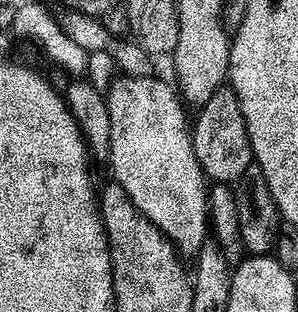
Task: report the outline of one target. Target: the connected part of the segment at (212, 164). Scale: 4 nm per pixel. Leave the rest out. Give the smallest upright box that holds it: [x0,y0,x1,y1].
[191,85,251,184]

